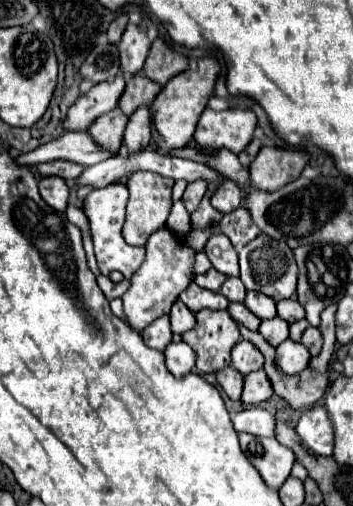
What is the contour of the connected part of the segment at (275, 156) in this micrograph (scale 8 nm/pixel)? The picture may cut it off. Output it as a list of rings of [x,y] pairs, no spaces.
[[[261,147],[259,155],[249,167],[251,185],[263,191],[277,191],[279,187],[295,181],[307,163],[309,153],[303,149]]]

